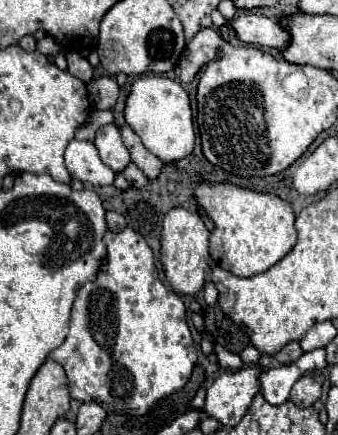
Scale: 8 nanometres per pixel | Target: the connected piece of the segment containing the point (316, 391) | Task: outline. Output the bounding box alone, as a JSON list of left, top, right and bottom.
[290,376,320,408]

